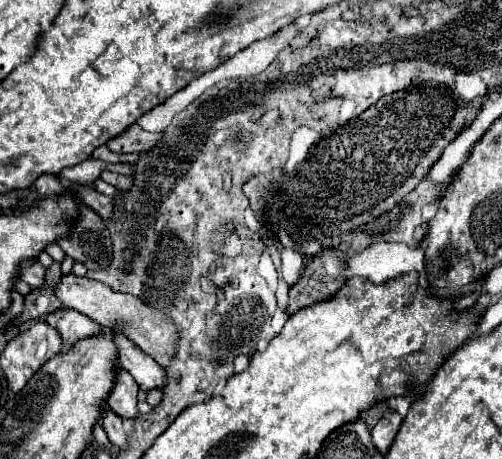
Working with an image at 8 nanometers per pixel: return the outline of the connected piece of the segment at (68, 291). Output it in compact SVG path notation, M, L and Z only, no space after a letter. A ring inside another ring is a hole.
M64 275L62 281L56 287L58 299L64 303L68 309L76 309L84 315L88 315L92 321L100 323L102 327L120 327L120 333L124 333L128 339L132 339L146 355L150 355L160 367L168 367L174 351L176 351L176 339L178 339L178 329L176 325L160 311L148 307L140 297L128 295L128 293L116 293L108 285L92 281L92 279L80 279L76 275Z

